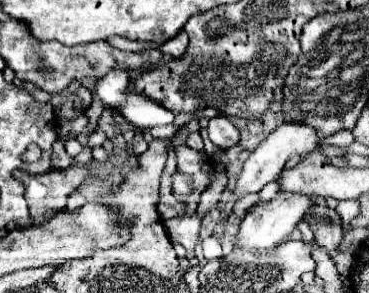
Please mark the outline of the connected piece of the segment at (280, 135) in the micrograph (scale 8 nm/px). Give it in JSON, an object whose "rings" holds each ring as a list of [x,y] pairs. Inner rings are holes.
{"rings":[[[282,123],[274,133],[268,135],[268,139],[264,139],[256,151],[246,159],[244,163],[244,169],[242,173],[238,175],[238,181],[236,181],[236,187],[234,187],[234,197],[240,197],[240,195],[246,195],[246,193],[258,193],[266,183],[274,181],[284,163],[288,159],[292,159],[292,155],[306,155],[310,151],[314,151],[318,145],[318,135],[314,135],[314,131],[310,131],[310,127],[300,127],[296,123]]]}

